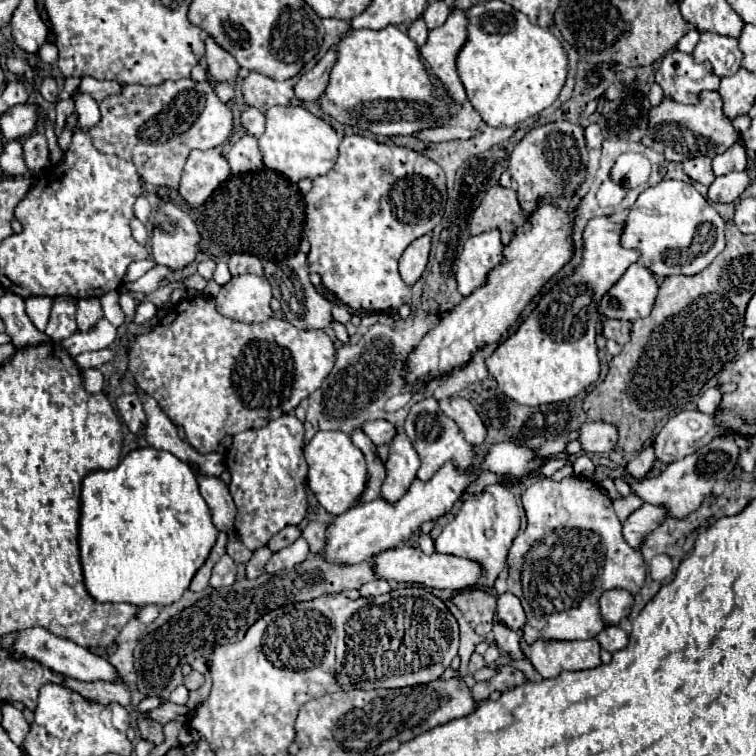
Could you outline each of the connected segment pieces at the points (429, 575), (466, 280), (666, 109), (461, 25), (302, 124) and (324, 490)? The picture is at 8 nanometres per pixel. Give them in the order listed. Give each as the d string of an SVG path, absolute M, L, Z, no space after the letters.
M396 547L396 549L386 549L374 557L374 571L380 579L386 581L398 581L398 583L420 583L430 589L450 589L450 591L460 591L468 587L476 587L480 581L482 567L476 561L454 557L454 555L442 555L442 553L432 553L424 555L416 547Z
M492 229L470 237L456 259L456 281L458 291L466 297L474 289L482 287L488 273L504 261L504 245L500 241L500 231Z
M702 91L698 95L698 101L692 105L664 97L658 107L650 109L648 127L650 127L648 131L650 137L664 147L664 157L668 161L686 161L698 155L714 157L718 153L724 153L728 147L732 147L740 137L734 131L728 117L724 117L722 113L722 101L718 91Z
M452 11L446 23L432 29L428 41L420 47L420 55L428 63L432 75L440 79L448 97L458 105L466 103L466 91L456 73L456 53L460 51L460 45L464 45L466 23L464 11Z
M274 105L266 111L266 131L258 139L258 145L268 169L284 175L292 183L298 183L300 179L314 181L332 169L338 157L340 139L328 123L310 111L292 105Z
M318 431L304 447L304 457L308 463L308 487L318 503L332 515L348 511L358 501L368 481L364 455L352 445L350 435L342 431Z

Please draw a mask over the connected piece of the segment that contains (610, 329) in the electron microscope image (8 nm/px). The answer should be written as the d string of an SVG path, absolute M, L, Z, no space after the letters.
M606 319L604 321L604 337L614 339L616 343L624 345L630 339L630 323L618 321L618 319Z

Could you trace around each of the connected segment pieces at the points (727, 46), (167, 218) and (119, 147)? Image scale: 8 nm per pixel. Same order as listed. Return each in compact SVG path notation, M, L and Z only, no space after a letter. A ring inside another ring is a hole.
M702 33L698 45L692 51L692 57L696 63L708 61L714 75L718 77L736 73L742 61L738 41L732 37L720 37L718 33Z
M162 203L154 217L150 239L152 259L174 271L194 261L200 233L194 219L174 203Z
M178 79L178 81L166 81L162 85L144 87L144 85L130 85L124 87L122 95L112 95L100 103L102 119L98 125L94 125L88 135L94 143L94 147L106 155L118 155L120 159L126 159L136 165L138 175L144 183L152 183L156 187L164 185L170 189L178 189L180 175L186 163L186 157L192 149L212 149L230 139L232 133L232 111L226 103L222 103L210 81L192 81L192 79Z

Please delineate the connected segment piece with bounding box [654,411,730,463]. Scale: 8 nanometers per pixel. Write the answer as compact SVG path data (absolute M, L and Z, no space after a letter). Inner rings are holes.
M682 411L674 415L656 435L656 457L662 463L674 463L694 453L720 433L730 433L724 429L714 415L702 411Z

